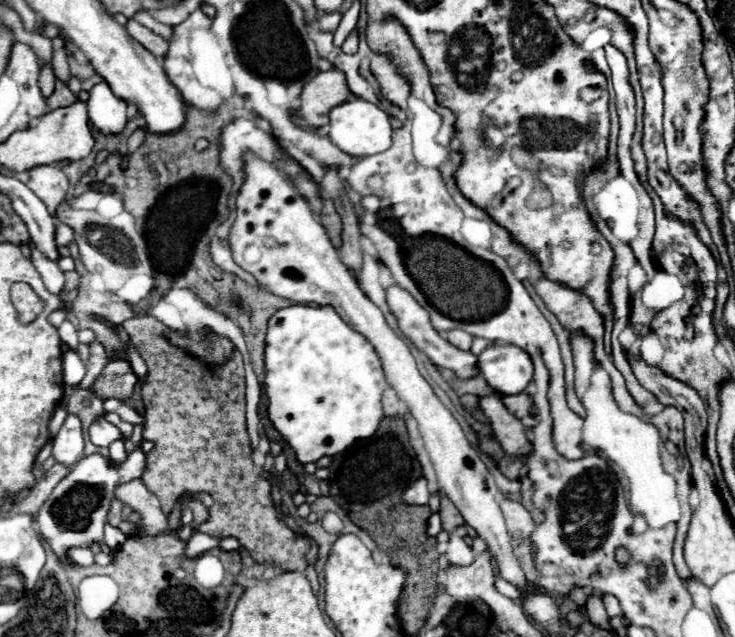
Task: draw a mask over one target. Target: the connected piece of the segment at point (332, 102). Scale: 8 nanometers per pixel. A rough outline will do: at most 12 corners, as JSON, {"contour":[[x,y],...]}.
{"contour":[[319,72],[301,92],[301,126],[329,124],[351,94],[343,72]]}

